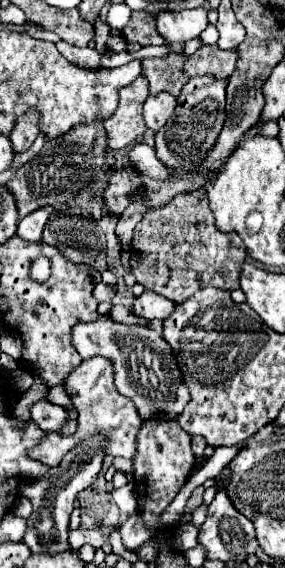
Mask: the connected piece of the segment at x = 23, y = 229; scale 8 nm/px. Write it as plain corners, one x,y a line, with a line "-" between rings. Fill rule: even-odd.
39,208
39,210
31,212
29,216
21,218
19,226
17,226
17,236
23,240
29,240
29,242
39,242
41,234
43,234
43,226
49,220
51,212
53,212
53,208

